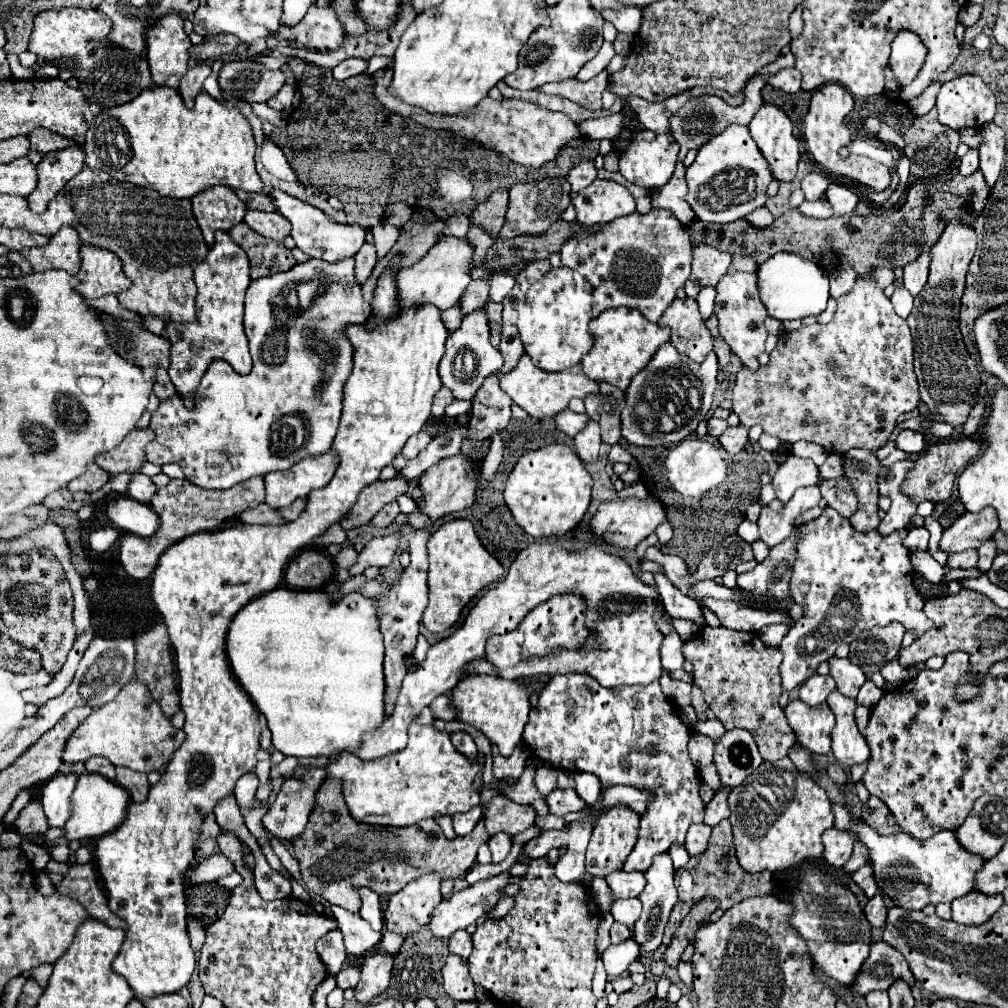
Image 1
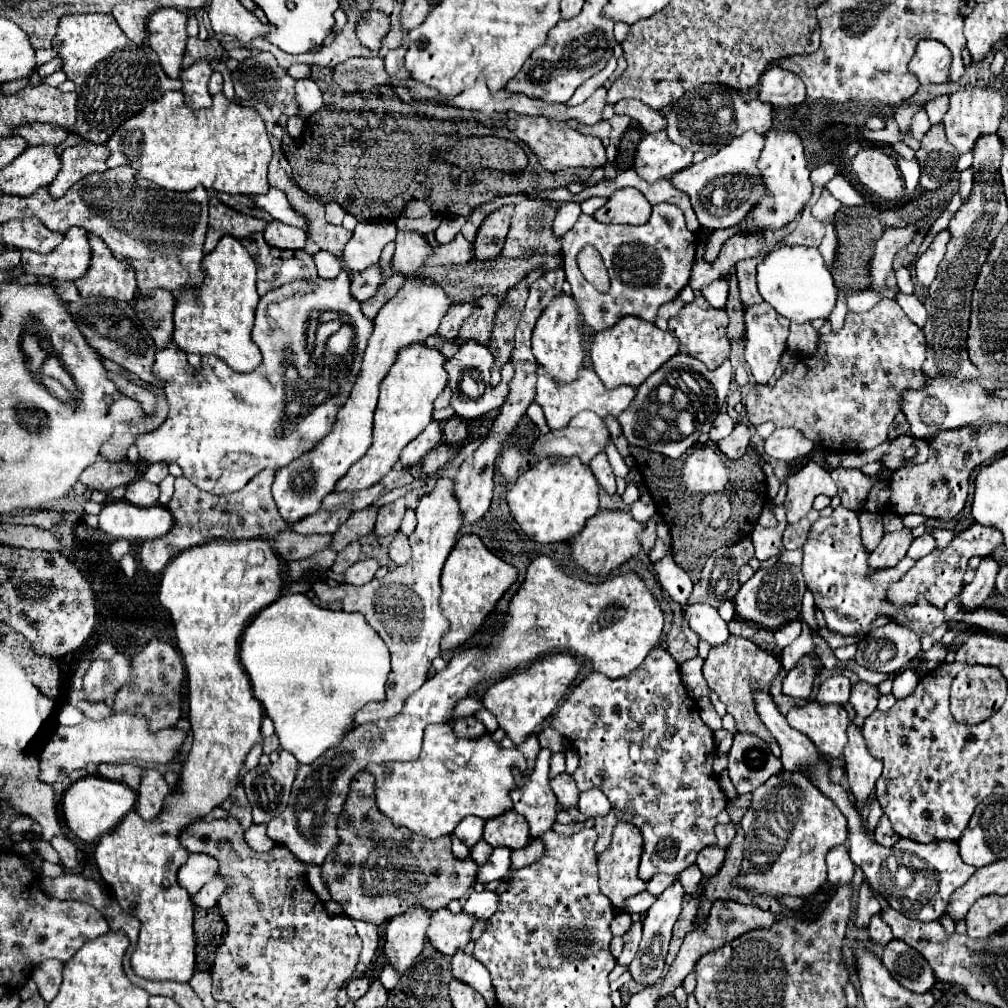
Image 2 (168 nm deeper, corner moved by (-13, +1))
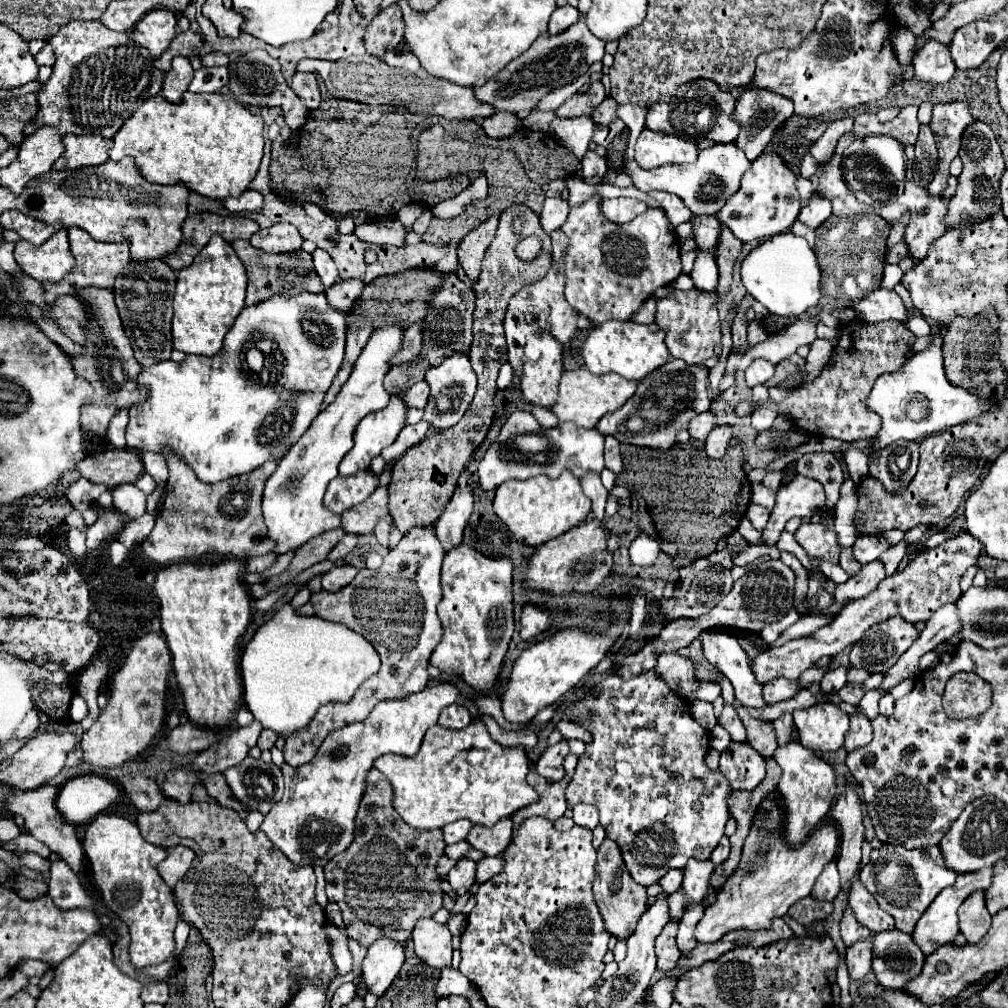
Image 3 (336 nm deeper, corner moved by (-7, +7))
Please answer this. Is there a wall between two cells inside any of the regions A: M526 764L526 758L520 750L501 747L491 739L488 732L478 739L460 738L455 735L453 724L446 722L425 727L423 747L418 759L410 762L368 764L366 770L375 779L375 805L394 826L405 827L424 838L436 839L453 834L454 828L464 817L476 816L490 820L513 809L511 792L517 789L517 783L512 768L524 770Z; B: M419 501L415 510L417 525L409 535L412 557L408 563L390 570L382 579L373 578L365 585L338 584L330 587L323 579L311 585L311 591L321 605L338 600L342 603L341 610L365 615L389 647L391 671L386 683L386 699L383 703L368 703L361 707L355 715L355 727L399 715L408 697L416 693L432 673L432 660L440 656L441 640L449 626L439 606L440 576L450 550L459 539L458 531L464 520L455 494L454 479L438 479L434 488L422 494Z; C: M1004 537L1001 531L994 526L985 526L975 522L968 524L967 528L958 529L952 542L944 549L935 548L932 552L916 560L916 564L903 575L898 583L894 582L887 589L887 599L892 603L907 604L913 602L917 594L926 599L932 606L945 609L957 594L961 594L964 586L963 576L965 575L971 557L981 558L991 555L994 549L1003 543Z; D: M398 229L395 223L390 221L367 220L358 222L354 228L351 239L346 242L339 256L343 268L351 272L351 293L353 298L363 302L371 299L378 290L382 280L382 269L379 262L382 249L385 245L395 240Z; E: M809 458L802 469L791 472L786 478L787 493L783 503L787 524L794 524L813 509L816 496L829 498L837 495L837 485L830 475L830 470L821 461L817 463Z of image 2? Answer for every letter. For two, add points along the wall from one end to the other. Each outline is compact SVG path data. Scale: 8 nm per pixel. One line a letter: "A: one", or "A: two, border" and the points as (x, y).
A: one
B: one
C: one
D: two, border (377, 263), (364, 268), (351, 274)
E: one

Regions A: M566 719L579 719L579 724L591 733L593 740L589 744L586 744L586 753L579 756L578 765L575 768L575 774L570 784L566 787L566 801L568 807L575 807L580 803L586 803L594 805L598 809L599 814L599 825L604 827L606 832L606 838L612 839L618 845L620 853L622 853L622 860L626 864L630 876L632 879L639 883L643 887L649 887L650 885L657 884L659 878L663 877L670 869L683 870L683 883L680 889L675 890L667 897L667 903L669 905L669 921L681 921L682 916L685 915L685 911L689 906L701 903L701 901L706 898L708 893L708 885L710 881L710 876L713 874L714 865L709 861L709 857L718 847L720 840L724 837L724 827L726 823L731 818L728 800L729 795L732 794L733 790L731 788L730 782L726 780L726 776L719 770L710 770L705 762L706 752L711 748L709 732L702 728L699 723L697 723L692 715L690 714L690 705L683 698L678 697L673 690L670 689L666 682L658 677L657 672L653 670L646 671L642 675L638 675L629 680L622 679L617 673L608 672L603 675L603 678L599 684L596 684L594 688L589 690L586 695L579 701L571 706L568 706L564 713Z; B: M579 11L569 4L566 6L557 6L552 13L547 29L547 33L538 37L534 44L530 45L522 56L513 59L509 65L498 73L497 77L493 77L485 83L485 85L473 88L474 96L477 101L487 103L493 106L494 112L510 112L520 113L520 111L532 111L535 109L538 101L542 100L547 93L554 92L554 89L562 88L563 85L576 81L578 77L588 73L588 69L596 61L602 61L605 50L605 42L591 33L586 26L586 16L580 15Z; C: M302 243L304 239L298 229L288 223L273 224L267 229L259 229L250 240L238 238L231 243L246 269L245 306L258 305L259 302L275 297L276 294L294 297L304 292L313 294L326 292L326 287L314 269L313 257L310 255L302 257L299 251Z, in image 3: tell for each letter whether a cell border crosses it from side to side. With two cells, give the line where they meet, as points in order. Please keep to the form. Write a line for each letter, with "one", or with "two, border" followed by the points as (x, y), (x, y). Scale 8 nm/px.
A: two, border (708, 860), (692, 857), (683, 869)
B: two, border (579, 14), (577, 20), (561, 32), (547, 33)
C: two, border (249, 240), (256, 248), (267, 252), (298, 251)

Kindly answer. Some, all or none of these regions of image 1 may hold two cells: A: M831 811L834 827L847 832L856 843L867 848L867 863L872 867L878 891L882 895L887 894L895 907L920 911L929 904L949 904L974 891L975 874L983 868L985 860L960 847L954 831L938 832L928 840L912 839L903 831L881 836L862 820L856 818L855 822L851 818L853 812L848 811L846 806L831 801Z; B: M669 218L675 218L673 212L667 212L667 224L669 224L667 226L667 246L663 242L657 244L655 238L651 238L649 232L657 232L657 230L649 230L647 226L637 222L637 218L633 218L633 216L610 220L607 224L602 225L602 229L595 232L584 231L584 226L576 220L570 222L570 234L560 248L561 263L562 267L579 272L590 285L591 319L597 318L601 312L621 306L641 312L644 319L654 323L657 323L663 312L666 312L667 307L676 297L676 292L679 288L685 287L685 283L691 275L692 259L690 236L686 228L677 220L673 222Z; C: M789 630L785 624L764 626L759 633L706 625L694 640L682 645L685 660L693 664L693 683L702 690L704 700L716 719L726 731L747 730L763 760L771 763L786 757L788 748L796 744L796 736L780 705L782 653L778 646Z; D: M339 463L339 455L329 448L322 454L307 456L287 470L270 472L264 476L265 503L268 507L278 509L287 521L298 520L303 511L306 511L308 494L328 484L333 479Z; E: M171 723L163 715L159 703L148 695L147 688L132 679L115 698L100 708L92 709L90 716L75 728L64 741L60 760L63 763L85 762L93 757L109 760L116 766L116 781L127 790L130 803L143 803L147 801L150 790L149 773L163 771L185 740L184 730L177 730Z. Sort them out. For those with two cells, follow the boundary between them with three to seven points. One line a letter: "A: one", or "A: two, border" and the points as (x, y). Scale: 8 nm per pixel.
A: one
B: one
C: two, border (758, 633), (758, 637), (766, 645), (777, 648)
D: two, border (307, 497), (299, 497), (278, 509)
E: two, border (116, 767), (130, 767), (147, 775)

